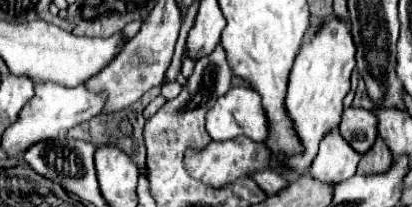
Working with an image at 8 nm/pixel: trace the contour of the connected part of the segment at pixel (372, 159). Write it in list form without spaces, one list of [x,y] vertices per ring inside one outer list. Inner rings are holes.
[[[377,138],[375,146],[361,156],[361,162],[357,166],[357,174],[367,176],[367,172],[387,172],[391,166],[391,152],[387,150],[383,138]]]

